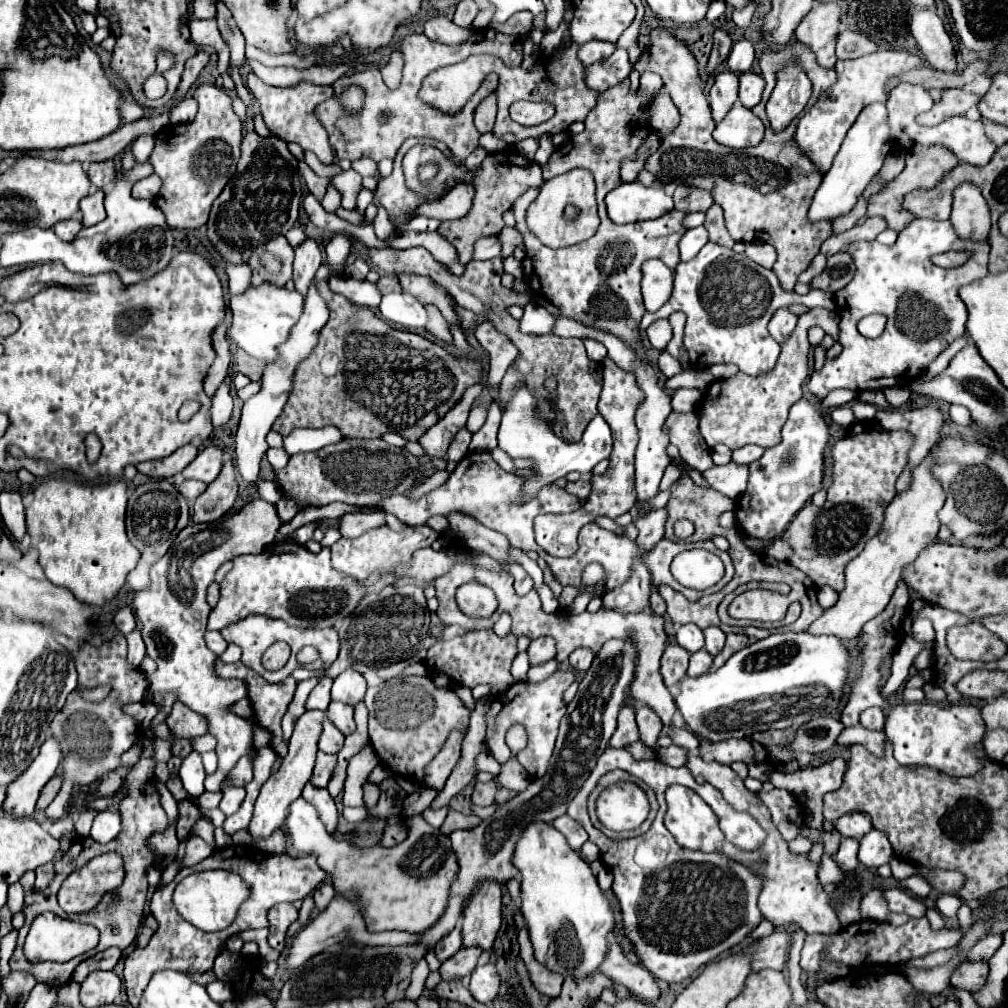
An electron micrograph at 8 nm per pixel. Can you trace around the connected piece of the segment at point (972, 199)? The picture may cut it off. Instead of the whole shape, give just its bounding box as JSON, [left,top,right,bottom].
[949,183,989,241]

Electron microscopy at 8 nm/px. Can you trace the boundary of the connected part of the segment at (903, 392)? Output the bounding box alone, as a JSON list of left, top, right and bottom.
[883,386,910,408]

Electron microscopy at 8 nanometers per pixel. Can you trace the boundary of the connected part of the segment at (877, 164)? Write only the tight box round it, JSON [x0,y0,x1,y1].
[807,103,891,221]

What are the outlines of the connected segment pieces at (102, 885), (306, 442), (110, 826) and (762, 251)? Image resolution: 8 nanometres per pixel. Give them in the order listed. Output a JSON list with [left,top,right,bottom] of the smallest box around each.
[[59,853,123,913],[283,425,343,455],[89,811,121,843],[745,241,775,267]]

